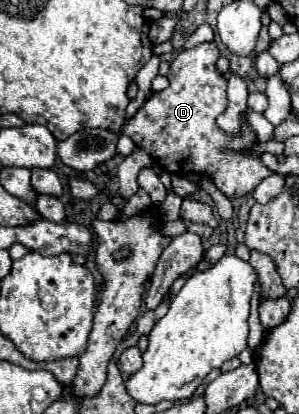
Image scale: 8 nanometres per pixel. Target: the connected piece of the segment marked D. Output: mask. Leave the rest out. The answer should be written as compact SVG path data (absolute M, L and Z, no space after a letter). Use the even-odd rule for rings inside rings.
M199 43L193 49L181 51L169 69L169 87L153 93L147 103L123 125L123 135L131 137L137 147L143 147L171 175L205 175L217 189L229 197L245 197L273 171L263 165L261 157L249 153L257 145L251 125L241 119L241 131L227 135L215 123L217 115L227 109L227 79L217 71L215 63L221 57L215 43Z

